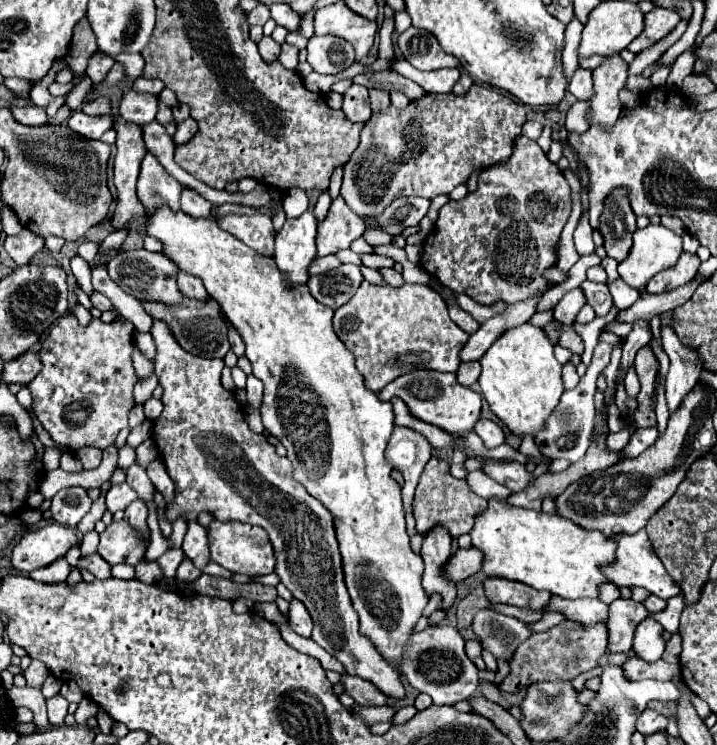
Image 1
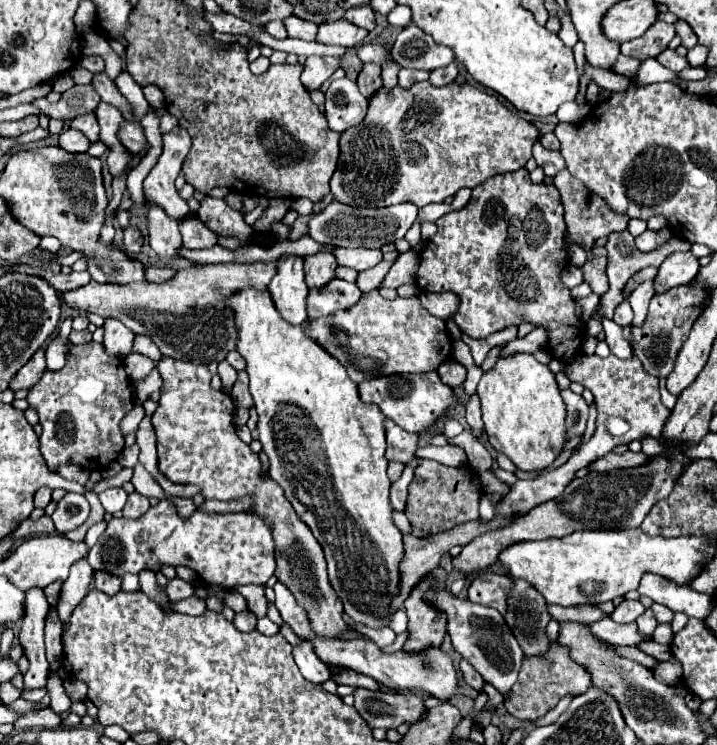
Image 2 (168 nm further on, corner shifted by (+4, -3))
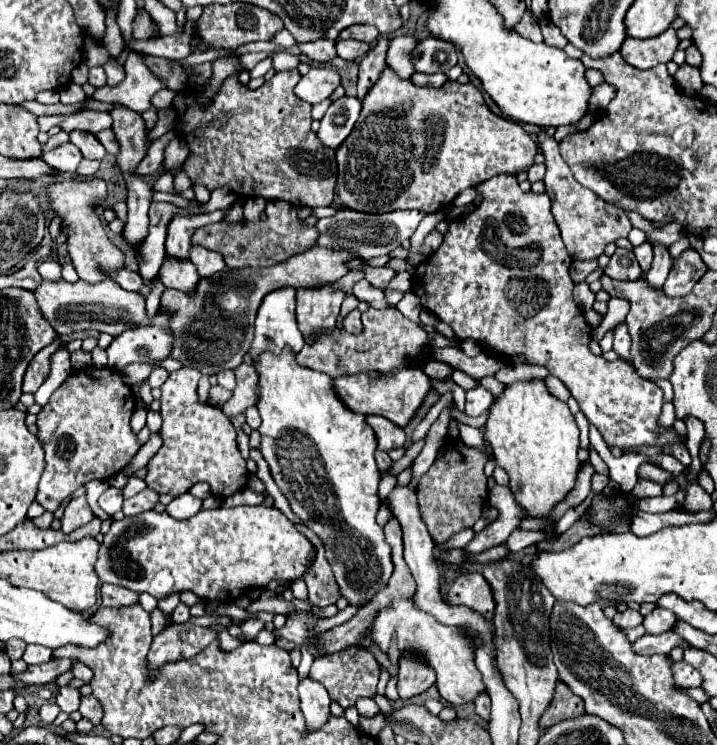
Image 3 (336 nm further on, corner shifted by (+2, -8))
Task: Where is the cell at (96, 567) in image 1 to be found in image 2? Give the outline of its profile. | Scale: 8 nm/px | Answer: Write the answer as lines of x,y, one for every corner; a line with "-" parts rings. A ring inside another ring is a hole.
95,572
95,580
93,586
109,596
121,592
121,578
113,576
113,574
105,574
105,572

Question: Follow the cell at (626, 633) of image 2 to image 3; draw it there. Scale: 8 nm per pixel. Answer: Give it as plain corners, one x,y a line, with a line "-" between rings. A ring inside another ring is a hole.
665,631
661,635
649,635
649,633
645,633
643,637
639,637
637,641
631,643
633,651
639,653
639,655
655,655
655,653
667,655
675,645
687,647
689,643
685,643
685,639
681,639
679,635
675,635
675,631

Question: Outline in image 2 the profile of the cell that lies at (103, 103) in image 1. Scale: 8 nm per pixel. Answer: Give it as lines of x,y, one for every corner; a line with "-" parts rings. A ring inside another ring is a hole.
93,112
91,114
83,114
83,116
75,118
75,120
71,120
69,128
79,130
81,134
85,134
85,138
89,138
89,142
99,142
101,140
99,138
99,124
97,124
97,118
95,118

